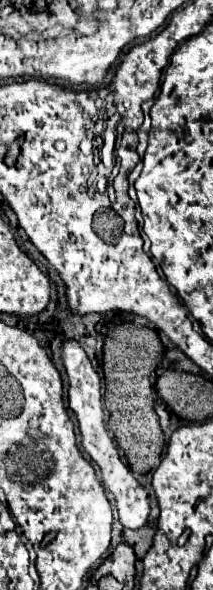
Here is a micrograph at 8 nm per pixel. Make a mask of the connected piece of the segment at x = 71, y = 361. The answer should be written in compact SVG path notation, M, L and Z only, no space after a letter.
M65 341L63 343L61 359L63 359L67 375L69 375L69 407L77 415L79 431L83 435L83 447L85 447L85 452L89 453L90 460L93 459L97 463L96 465L92 460L89 461L95 469L97 479L99 479L101 484L101 481L103 481L103 487L105 485L109 489L108 491L105 488L105 492L109 503L111 503L111 510L114 506L117 508L117 511L113 512L113 523L117 515L118 518L116 520L120 522L121 519L120 523L123 523L124 531L125 529L139 529L139 527L143 527L147 523L147 517L149 517L149 511L151 511L149 509L149 495L137 483L137 479L133 477L129 465L121 461L117 443L115 443L111 431L107 431L105 415L103 415L103 397L101 397L99 375L97 375L95 367L91 365L91 361L87 359L87 353L85 353L84 349L81 349L81 345L77 345L77 341Z

